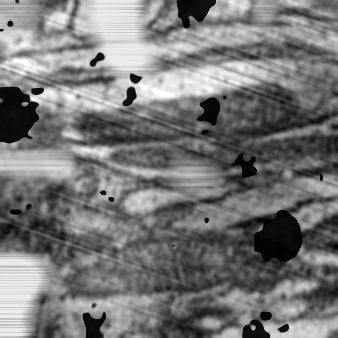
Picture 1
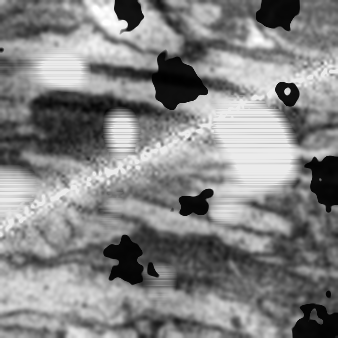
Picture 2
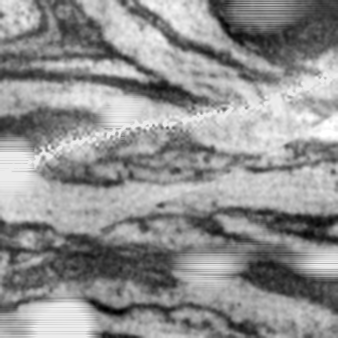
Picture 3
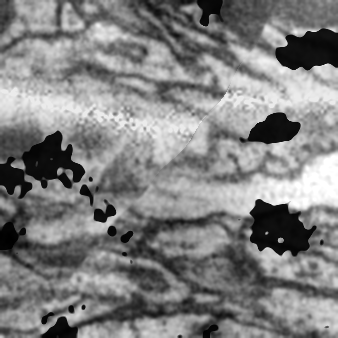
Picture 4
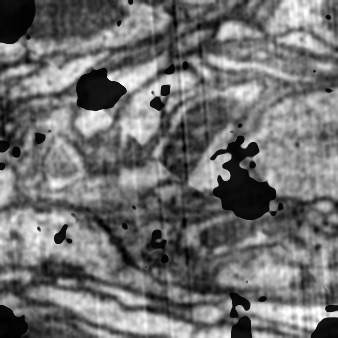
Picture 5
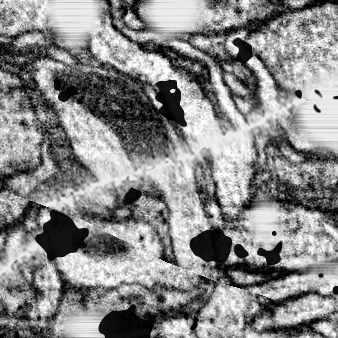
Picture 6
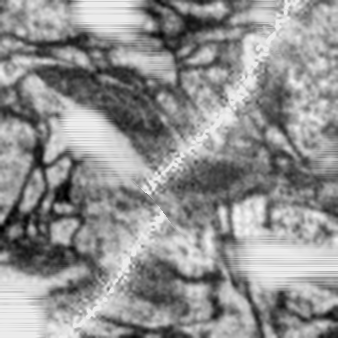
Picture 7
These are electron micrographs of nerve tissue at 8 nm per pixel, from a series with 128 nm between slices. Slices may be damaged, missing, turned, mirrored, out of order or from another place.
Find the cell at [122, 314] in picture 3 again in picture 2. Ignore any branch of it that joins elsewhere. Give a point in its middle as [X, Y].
[147, 328]

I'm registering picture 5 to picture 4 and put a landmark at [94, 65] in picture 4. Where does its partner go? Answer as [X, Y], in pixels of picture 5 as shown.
[239, 63]

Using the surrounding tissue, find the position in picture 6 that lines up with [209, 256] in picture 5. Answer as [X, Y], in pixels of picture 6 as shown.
[142, 272]

